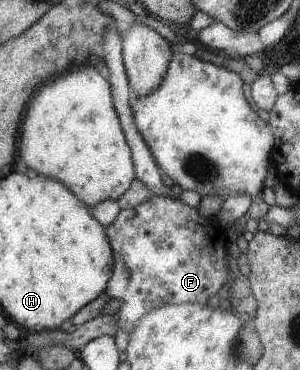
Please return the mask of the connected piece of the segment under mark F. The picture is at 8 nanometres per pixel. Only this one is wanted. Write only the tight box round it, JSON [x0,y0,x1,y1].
[105,195,228,333]

